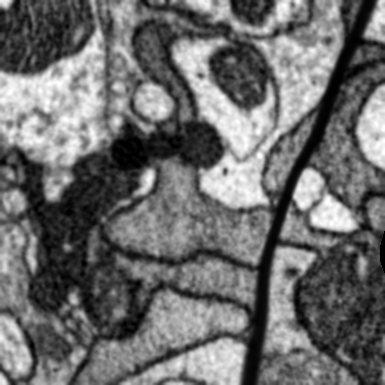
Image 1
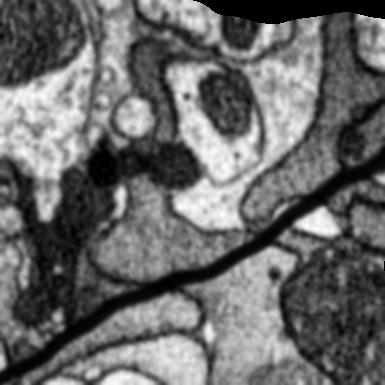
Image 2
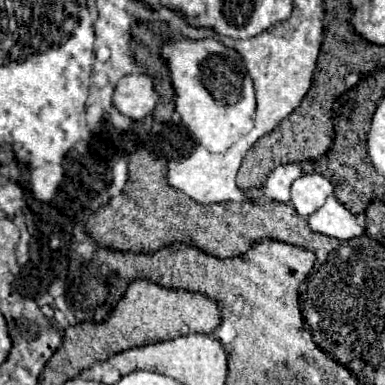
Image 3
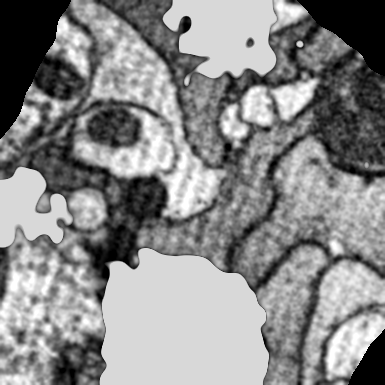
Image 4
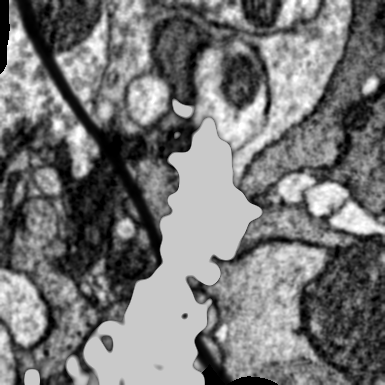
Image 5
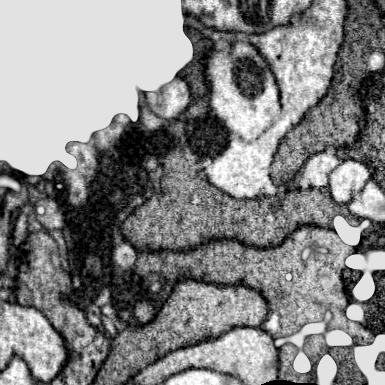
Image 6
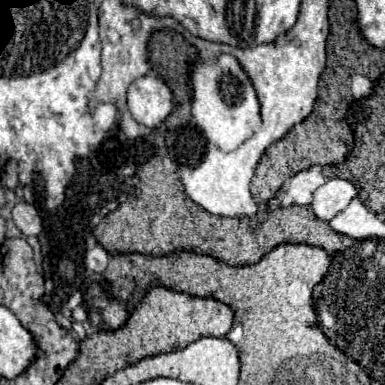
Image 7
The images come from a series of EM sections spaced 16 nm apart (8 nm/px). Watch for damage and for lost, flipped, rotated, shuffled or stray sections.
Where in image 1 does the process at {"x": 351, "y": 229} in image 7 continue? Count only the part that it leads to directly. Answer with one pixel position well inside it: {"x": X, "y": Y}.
{"x": 331, "y": 215}

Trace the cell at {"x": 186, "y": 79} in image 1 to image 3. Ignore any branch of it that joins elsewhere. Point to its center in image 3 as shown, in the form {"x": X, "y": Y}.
{"x": 215, "y": 98}

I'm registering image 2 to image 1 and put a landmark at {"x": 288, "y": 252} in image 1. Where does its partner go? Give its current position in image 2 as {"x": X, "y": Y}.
{"x": 270, "y": 252}

